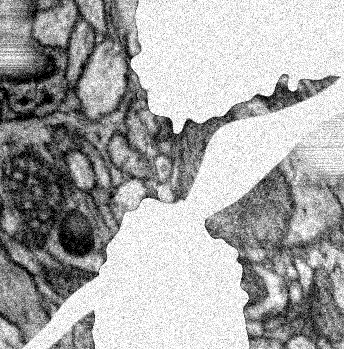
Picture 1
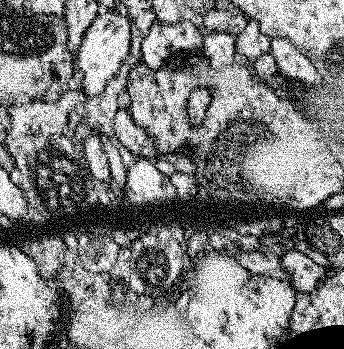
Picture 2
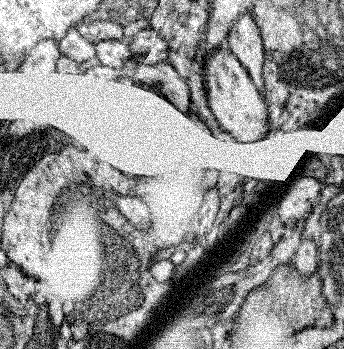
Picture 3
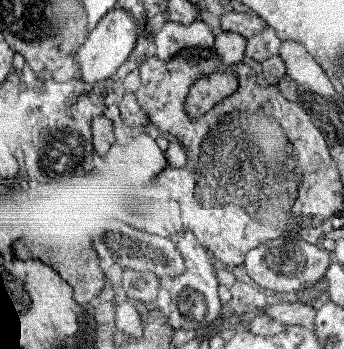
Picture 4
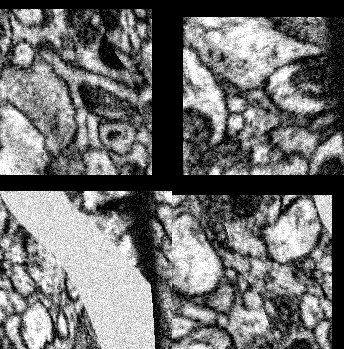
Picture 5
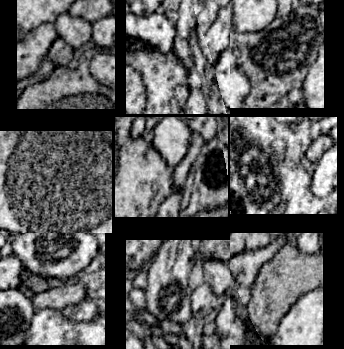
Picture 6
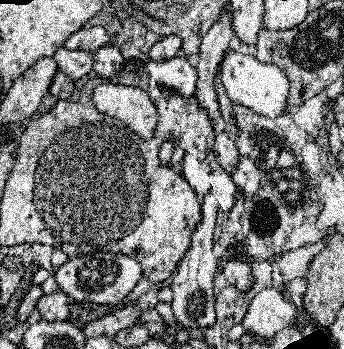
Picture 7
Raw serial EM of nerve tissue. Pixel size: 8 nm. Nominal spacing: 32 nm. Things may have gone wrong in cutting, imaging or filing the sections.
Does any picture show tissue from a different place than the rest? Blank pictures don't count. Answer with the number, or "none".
none

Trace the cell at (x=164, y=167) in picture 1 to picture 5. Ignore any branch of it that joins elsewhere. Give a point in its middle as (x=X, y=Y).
(x=63, y=328)

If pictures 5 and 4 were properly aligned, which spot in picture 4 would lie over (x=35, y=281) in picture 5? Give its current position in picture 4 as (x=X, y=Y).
(x=142, y=112)

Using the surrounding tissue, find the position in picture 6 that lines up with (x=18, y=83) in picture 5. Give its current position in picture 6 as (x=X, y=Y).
(x=309, y=269)

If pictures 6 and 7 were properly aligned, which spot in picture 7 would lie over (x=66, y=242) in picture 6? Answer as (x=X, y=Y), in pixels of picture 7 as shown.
(x=109, y=268)

